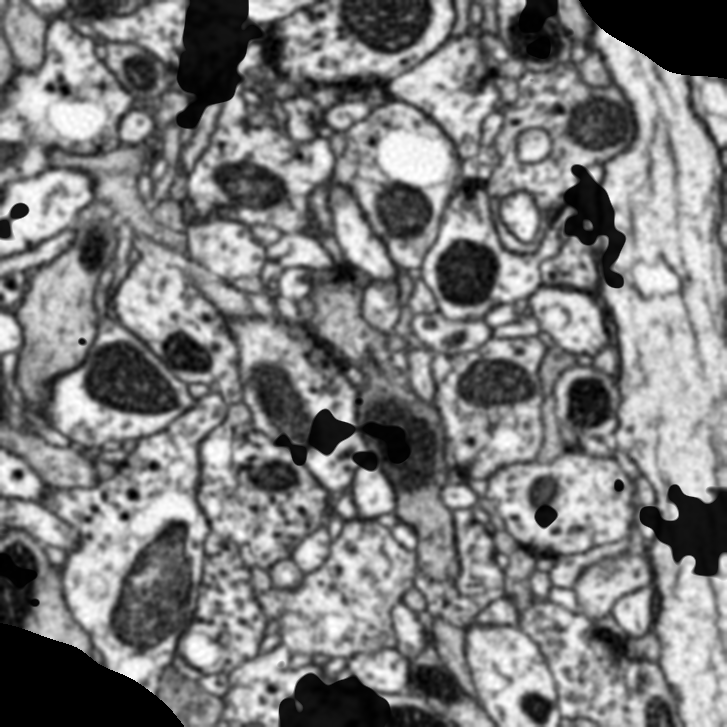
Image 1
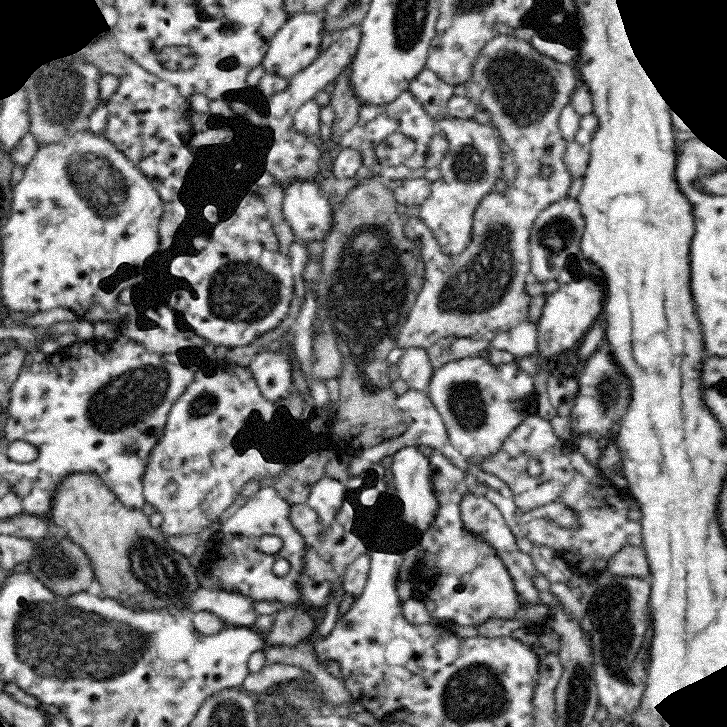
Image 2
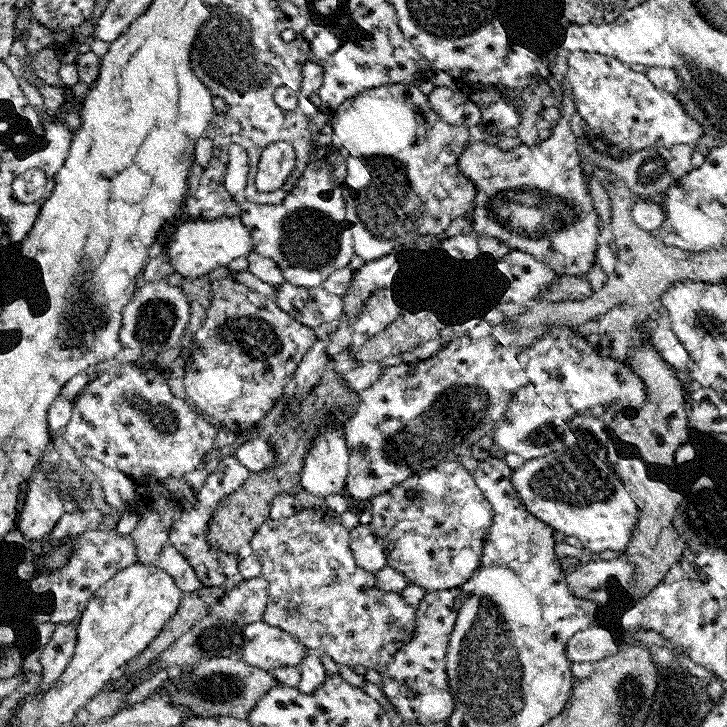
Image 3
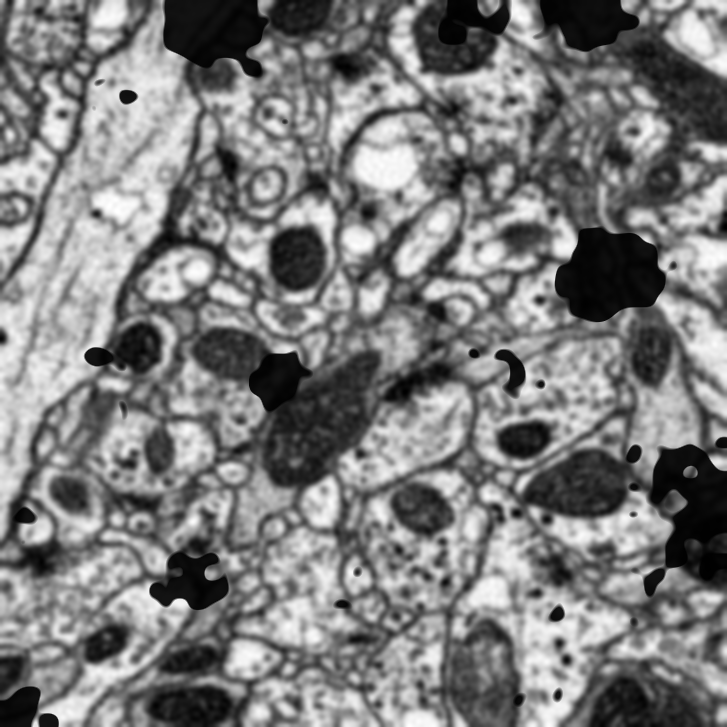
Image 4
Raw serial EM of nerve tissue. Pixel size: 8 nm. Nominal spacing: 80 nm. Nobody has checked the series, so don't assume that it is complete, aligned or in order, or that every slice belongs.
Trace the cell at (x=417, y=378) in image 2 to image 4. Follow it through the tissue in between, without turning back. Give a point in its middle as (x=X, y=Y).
(x=317, y=343)

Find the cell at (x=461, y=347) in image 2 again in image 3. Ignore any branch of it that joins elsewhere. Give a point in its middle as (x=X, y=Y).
(x=311, y=306)

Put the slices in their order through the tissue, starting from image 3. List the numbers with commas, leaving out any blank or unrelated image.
3, 1, 4, 2

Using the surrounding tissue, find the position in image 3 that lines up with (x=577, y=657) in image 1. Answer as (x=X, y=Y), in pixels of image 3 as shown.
(x=79, y=569)

